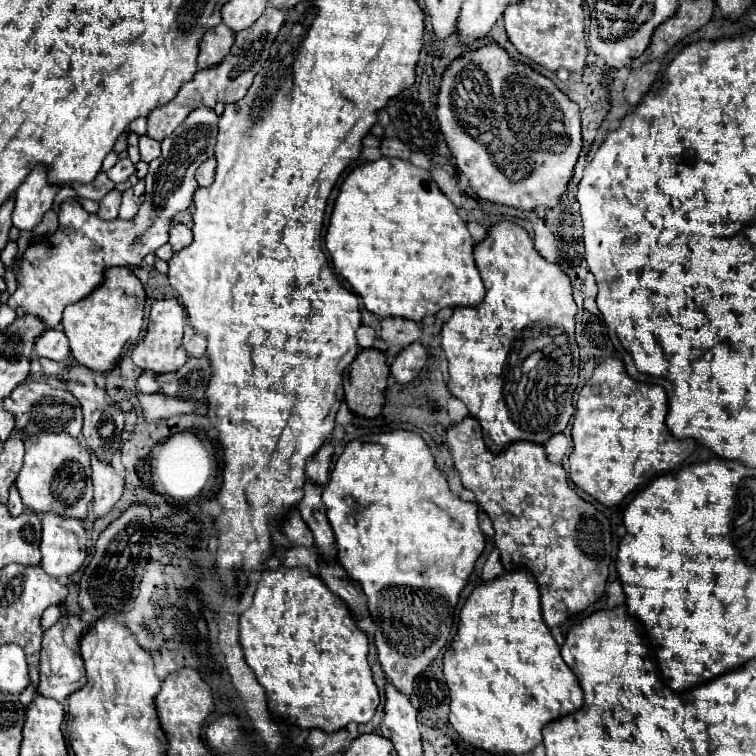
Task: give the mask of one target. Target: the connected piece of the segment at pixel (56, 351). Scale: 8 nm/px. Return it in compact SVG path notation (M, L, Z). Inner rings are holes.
M48 329L36 341L34 353L36 353L36 357L46 357L46 359L52 359L52 361L64 361L64 359L70 357L68 339L66 339L66 335L62 331Z

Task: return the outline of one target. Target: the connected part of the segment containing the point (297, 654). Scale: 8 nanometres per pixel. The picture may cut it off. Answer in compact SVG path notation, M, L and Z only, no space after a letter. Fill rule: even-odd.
M279 567L276 570L267 570L262 573L262 579L256 587L256 593L254 593L254 601L252 605L240 615L240 645L242 645L242 653L244 653L244 661L250 665L250 669L254 671L258 683L264 687L266 691L266 697L268 697L268 709L276 715L276 717L282 717L282 719L290 719L294 725L298 725L300 729L322 729L326 733L332 733L332 731L338 731L338 729L344 729L348 723L368 723L380 703L380 695L378 695L378 689L374 685L374 679L372 679L372 671L370 671L370 665L366 661L368 657L368 637L358 629L356 621L352 619L350 615L350 609L344 607L344 601L334 597L334 593L330 593L330 589L326 589L324 581L316 575L312 575L306 567L294 567L291 569L285 567Z

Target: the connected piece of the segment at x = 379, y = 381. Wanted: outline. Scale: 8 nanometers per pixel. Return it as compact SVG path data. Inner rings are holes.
M362 349L348 367L348 383L344 379L344 399L352 413L374 419L382 413L384 391L390 367L378 349Z

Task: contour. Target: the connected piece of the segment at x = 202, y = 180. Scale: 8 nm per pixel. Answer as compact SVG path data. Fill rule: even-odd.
M206 159L198 171L196 171L196 181L200 187L208 187L214 181L214 169L216 169L216 159Z

